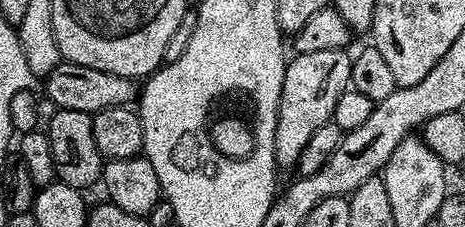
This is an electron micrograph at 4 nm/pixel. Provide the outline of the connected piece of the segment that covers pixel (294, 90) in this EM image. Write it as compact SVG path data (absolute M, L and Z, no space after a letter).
M326 49L322 53L293 54L287 60L282 81L282 97L278 105L278 121L274 133L276 162L281 168L295 168L306 141L322 125L330 122L338 97L349 90L352 81L352 55L347 50Z

